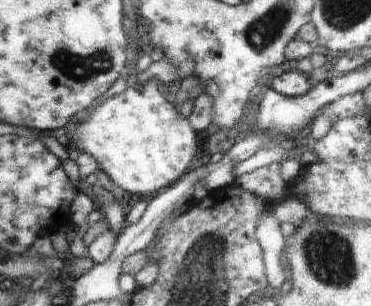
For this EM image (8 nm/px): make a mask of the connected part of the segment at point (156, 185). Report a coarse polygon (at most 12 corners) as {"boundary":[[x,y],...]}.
{"boundary":[[154,78],[74,119],[67,145],[130,197],[194,162],[199,133]]}

